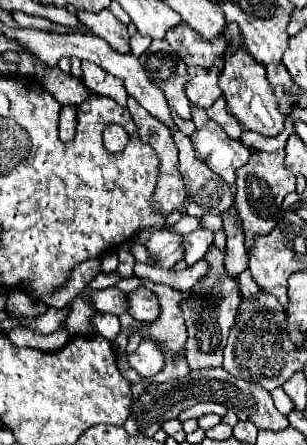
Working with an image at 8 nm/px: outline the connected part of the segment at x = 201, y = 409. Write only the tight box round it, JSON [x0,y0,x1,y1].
[179,403,227,421]

